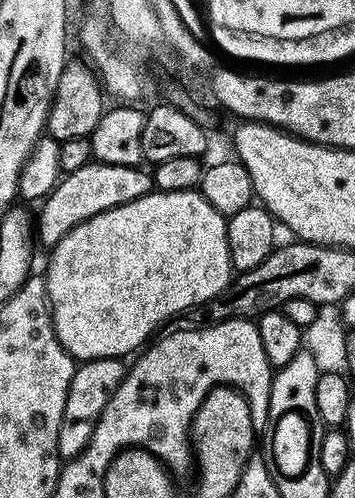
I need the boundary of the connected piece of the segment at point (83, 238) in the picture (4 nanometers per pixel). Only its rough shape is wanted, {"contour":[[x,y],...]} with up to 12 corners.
{"contour":[[153,191],[51,246],[52,322],[127,358],[234,280],[227,220]]}

